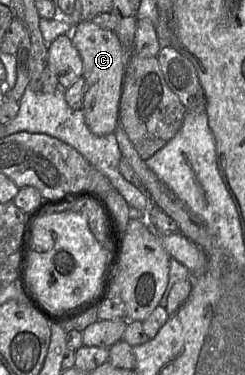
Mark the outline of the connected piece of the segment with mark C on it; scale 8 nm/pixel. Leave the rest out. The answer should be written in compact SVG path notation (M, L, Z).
M90 20L75 24L69 38L81 56L82 76L87 83L83 107L85 123L96 136L112 134L118 125L127 51L115 31L103 29Z

